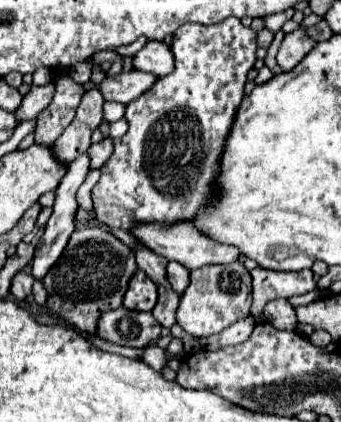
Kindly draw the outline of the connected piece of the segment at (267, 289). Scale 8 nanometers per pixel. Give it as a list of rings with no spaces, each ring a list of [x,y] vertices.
[[[256,267],[250,271],[252,275],[252,307],[250,315],[260,317],[264,305],[272,299],[290,299],[294,295],[304,295],[316,289],[314,273],[310,269],[298,273],[282,273],[282,271],[266,271]]]

